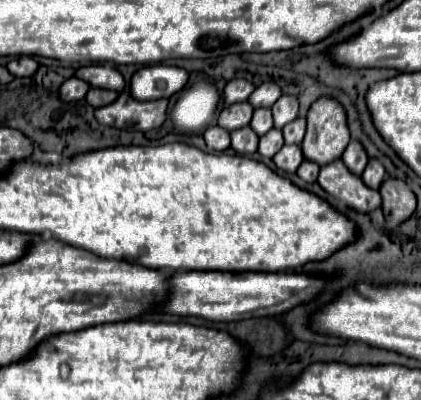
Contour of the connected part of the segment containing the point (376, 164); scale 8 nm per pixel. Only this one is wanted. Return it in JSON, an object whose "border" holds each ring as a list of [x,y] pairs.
{"border":[[[369,159],[365,171],[363,171],[363,181],[371,187],[371,189],[379,189],[381,181],[383,181],[383,175],[385,175],[385,167],[379,159]]]}

